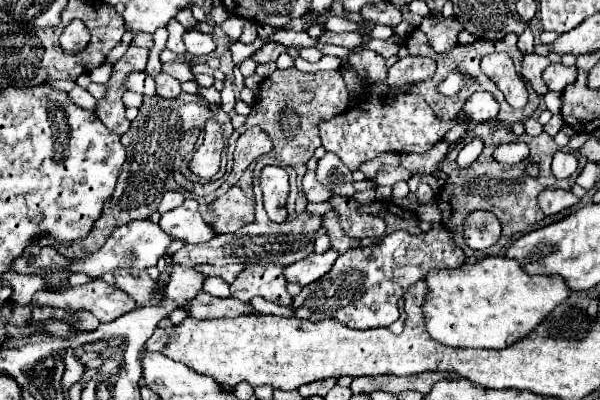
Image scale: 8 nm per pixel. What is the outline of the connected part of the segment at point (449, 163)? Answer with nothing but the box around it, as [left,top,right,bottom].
[438,123,574,257]

